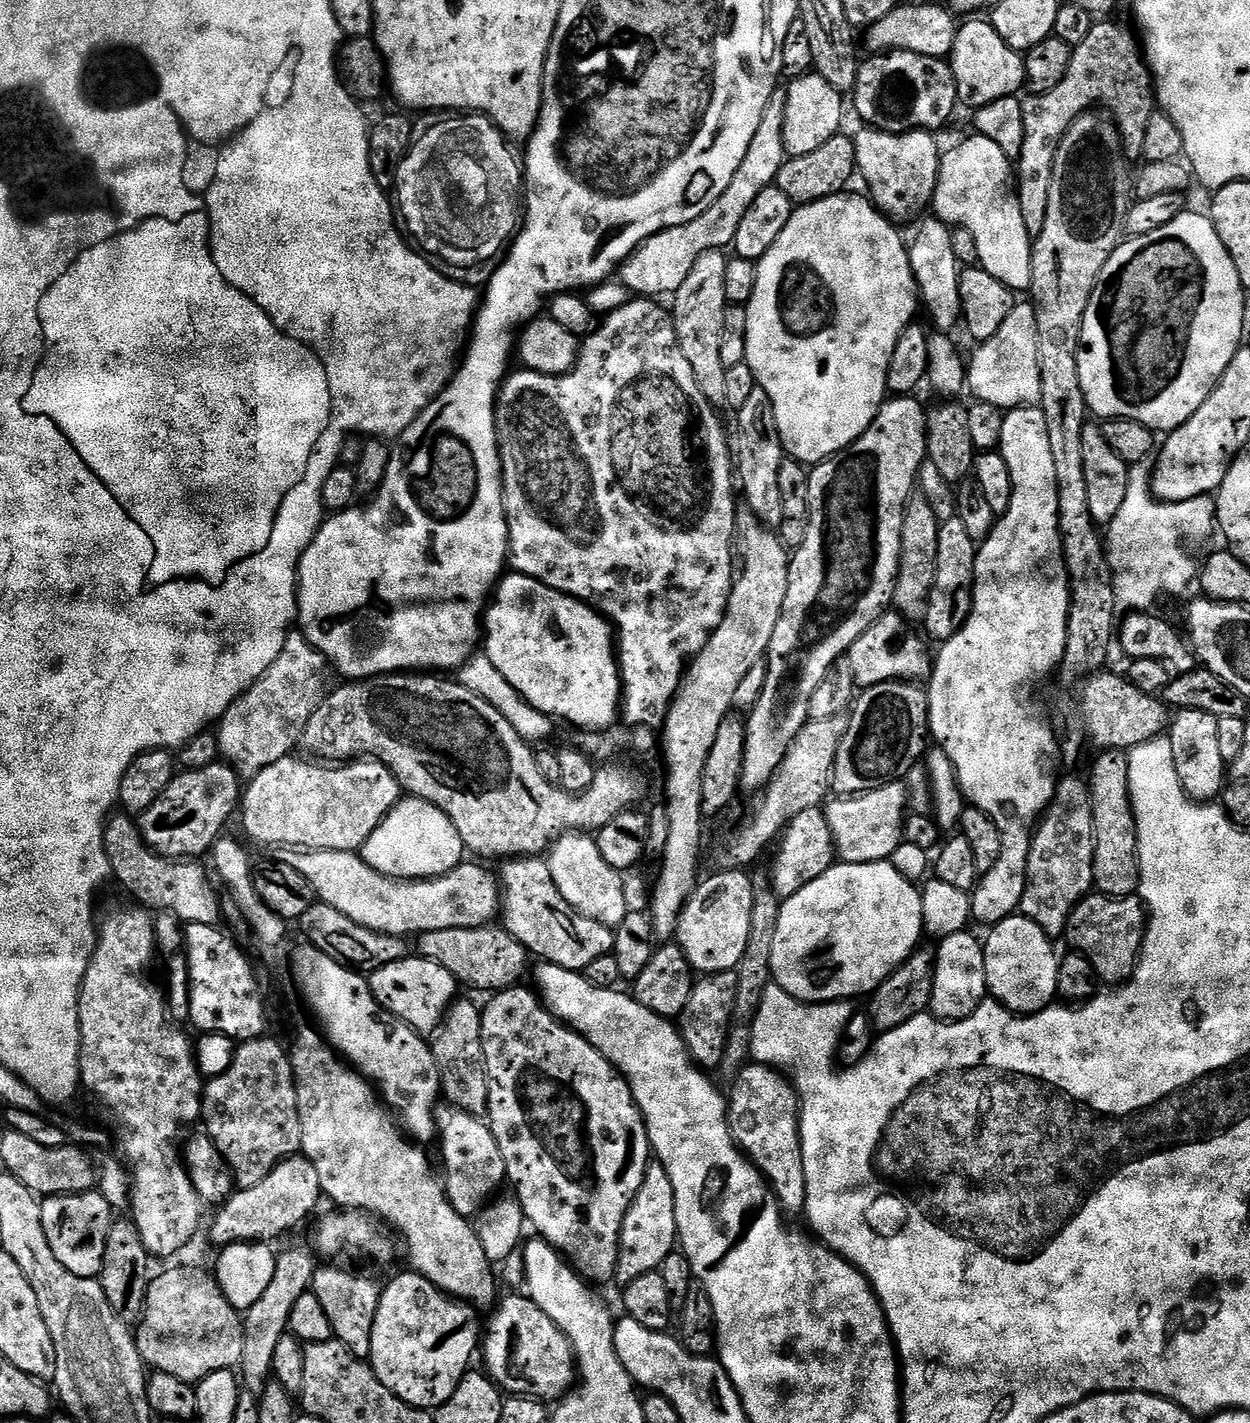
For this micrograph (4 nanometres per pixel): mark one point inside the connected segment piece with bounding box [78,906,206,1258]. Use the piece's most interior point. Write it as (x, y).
(141, 1068)

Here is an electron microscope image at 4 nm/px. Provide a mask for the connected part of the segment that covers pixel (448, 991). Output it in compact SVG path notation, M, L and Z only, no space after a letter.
M409 954L404 960L390 962L371 973L370 983L374 998L389 1014L421 1034L432 1034L444 1023L448 1009L458 999L458 985L454 974L438 962L430 962L418 954Z

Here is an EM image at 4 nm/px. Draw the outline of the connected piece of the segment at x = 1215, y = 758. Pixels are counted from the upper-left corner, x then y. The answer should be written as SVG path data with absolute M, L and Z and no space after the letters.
M1179 710L1171 717L1166 735L1174 750L1174 770L1178 770L1184 793L1197 802L1215 801L1226 787L1226 765L1220 753L1214 714L1206 714L1206 710Z

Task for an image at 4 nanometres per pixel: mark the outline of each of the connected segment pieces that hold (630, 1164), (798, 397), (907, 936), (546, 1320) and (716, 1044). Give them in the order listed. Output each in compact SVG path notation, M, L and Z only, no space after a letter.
M524 987L506 988L503 992L495 993L489 999L492 1001L488 1005L485 1003L482 1008L482 1046L486 1050L486 1066L490 1082L490 1102L486 1123L498 1142L498 1150L502 1150L502 1162L506 1162L508 1175L507 1183L510 1188L512 1184L511 1191L522 1206L525 1221L531 1227L532 1224L536 1227L535 1235L556 1249L584 1277L585 1281L593 1285L600 1284L603 1280L611 1281L615 1277L618 1266L622 1222L634 1202L637 1190L646 1178L646 1170L650 1163L648 1128L644 1124L643 1114L634 1102L634 1094L630 1090L628 1079L582 1033L576 1032L556 1019L544 1007L539 995L531 987L530 989Z
M845 190L838 196L801 204L793 211L790 222L786 222L786 230L778 234L778 242L774 242L774 246L766 250L764 257L756 261L758 282L754 285L754 294L746 305L748 313L744 359L750 370L754 370L758 387L766 390L766 394L770 394L770 402L774 402L778 434L784 443L785 453L805 466L821 464L842 449L849 448L872 425L889 395L886 374L890 370L890 354L894 354L894 346L902 330L906 330L906 326L917 319L918 289L915 274L911 270L909 245L896 233L897 225L885 216L867 195L851 196L850 193L851 191Z
M879 860L873 864L833 863L832 867L824 871L821 876L814 878L814 882L802 886L802 890L798 890L798 894L787 897L780 905L778 931L774 933L774 954L772 955L772 978L774 983L782 990L786 990L786 994L790 994L796 1000L803 1000L806 1004L848 1002L853 999L851 996L865 995L864 997L867 997L875 992L876 987L895 968L899 968L913 952L917 951L918 945L921 943L921 941L919 942L920 936L925 935L922 902L921 889L913 881L902 878L902 874L898 874L898 870L894 870L892 863L887 860Z
M508 1295L512 1296L505 1300L503 1297L491 1313L492 1321L489 1324L487 1321L486 1331L482 1336L483 1367L497 1388L505 1393L531 1396L545 1402L559 1402L577 1383L576 1352L572 1349L567 1334L552 1321L546 1310L538 1307L531 1296Z
M735 971L701 975L693 983L690 1002L686 1002L686 1010L678 1017L680 1036L684 1039L689 1056L701 1069L719 1069L720 1063L724 1060L728 1033L734 1024L738 982Z

